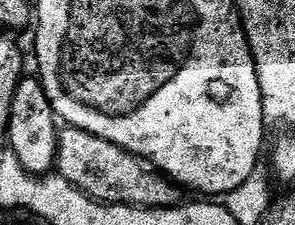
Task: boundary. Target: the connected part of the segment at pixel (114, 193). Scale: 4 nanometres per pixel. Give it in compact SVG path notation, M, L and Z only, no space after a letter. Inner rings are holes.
M64 126L59 133L55 171L92 200L102 204L129 204L131 208L174 208L181 203L180 185L169 180L163 172L150 170L148 161L141 156L122 150L114 146L114 142L106 142L86 130Z

